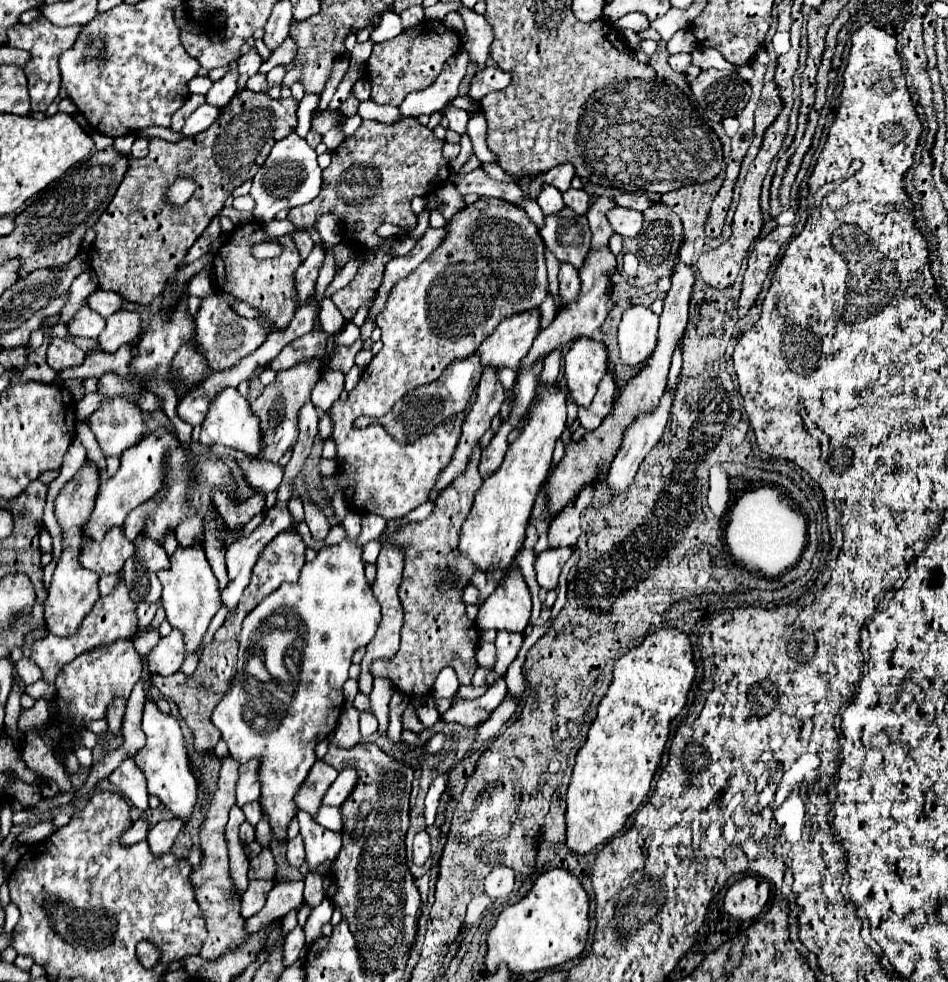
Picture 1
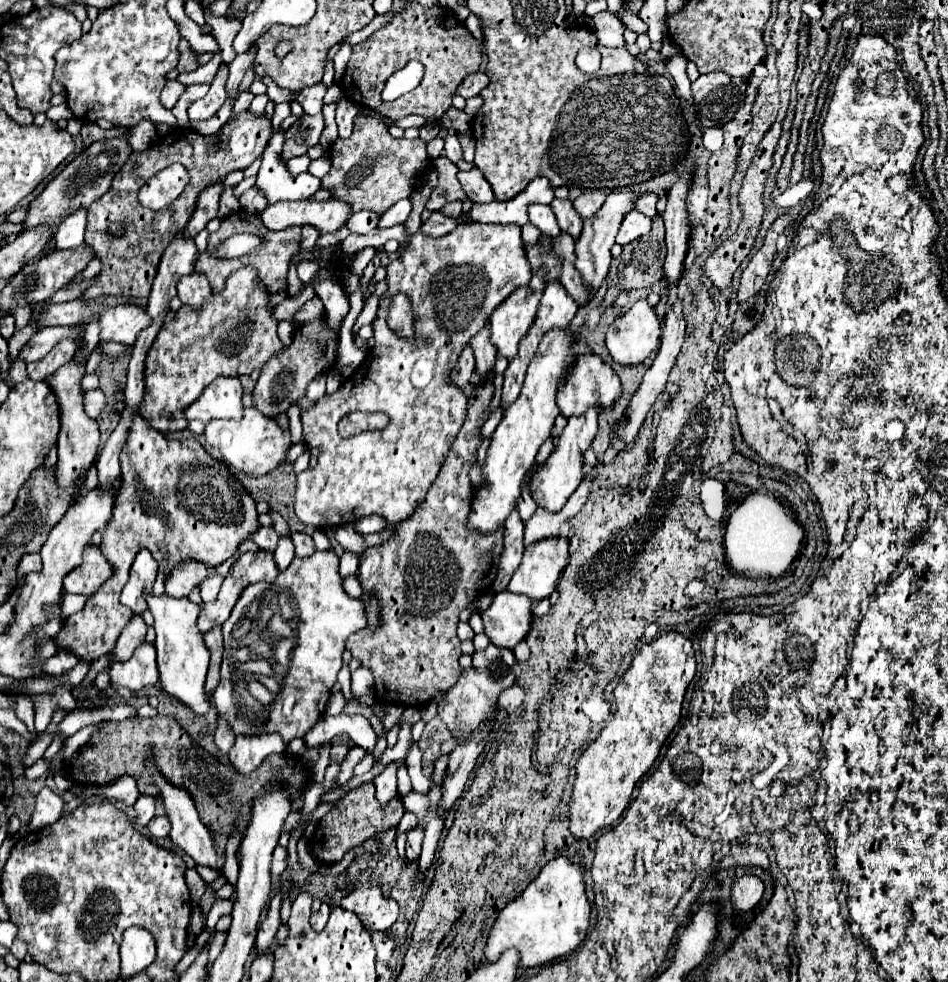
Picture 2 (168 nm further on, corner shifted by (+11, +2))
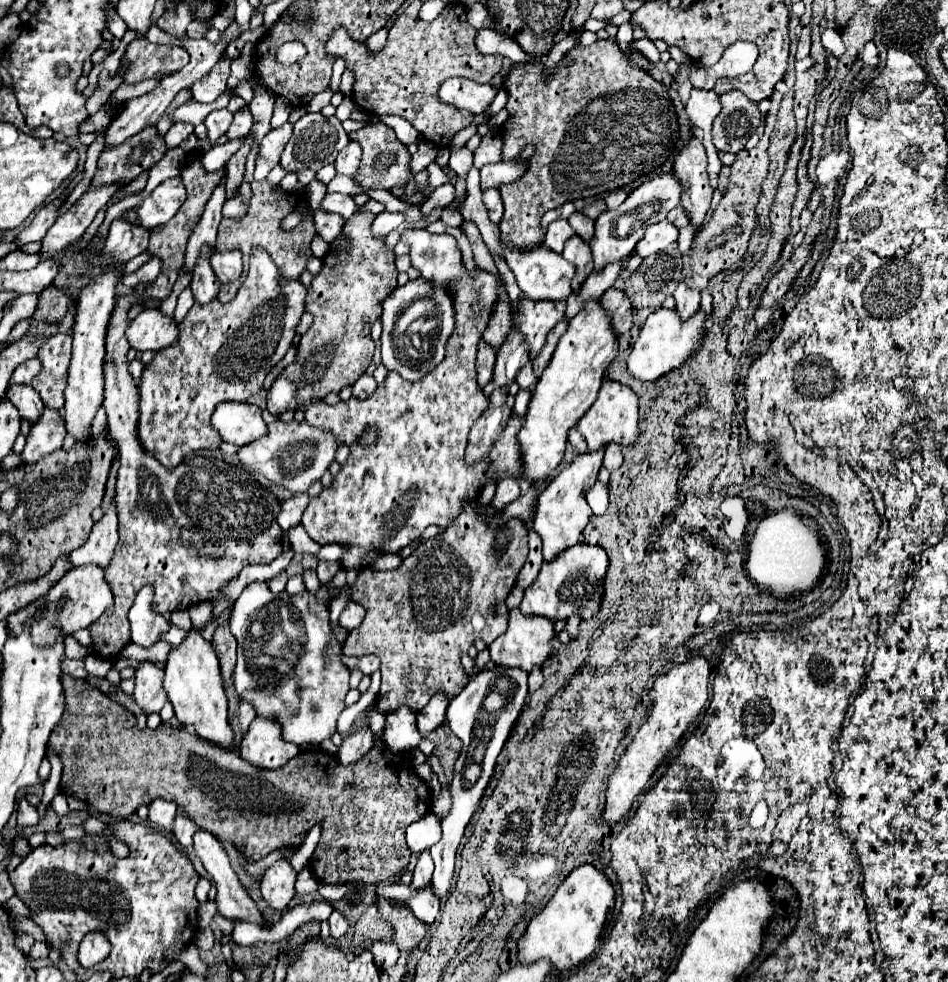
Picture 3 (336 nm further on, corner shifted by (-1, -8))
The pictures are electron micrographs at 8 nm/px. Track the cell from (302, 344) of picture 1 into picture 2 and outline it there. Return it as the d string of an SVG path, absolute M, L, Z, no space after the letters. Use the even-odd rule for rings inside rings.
M246 266L230 274L226 280L226 288L220 294L212 294L200 310L192 310L188 306L182 306L178 312L168 312L164 318L162 332L154 340L148 358L146 358L146 394L140 404L140 416L144 416L150 426L158 432L172 432L172 430L184 430L188 426L188 420L184 418L184 408L190 406L202 390L216 380L218 376L242 376L250 374L252 370L260 370L272 356L282 352L282 342L276 334L276 320L270 316L266 302L268 302L268 290L260 280L256 280L258 274L254 268Z

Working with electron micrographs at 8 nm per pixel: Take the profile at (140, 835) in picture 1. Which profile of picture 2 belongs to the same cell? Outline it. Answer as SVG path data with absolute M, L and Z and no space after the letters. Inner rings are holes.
M140 796L134 804L136 810L136 824L146 826L154 816L154 796Z

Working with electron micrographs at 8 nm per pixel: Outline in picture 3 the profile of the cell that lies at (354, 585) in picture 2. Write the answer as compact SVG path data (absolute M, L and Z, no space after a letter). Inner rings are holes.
M350 602L344 610L342 610L342 616L340 616L340 626L344 630L354 630L362 624L362 618L364 618L364 608L356 602Z

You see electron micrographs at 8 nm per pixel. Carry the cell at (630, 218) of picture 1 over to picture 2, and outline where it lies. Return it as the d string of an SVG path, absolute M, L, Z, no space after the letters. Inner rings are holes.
M630 210L622 218L622 224L620 224L620 230L618 230L618 236L616 236L616 244L624 246L624 244L640 238L642 234L648 234L648 232L650 232L650 218L636 212L636 210Z

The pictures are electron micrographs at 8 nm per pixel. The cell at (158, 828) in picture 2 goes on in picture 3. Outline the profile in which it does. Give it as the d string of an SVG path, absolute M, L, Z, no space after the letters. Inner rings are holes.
M178 814L176 820L174 820L174 838L176 842L182 846L182 848L190 848L192 846L192 836L196 834L196 824L184 816L184 814Z

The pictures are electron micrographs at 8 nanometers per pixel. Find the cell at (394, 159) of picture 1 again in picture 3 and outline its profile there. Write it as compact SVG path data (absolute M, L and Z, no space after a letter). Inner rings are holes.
M368 124L368 126L364 126L356 132L350 132L348 136L362 146L362 164L360 164L358 174L354 176L356 182L360 182L362 186L368 186L368 188L390 190L392 186L400 186L400 184L406 184L410 180L410 170L408 170L410 152L396 138L396 134L390 126L386 126L386 124Z

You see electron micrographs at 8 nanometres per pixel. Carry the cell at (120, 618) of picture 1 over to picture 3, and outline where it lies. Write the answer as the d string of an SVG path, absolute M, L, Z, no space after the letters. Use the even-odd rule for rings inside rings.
M140 282L134 286L134 296L130 298L122 294L112 310L110 326L106 328L106 366L104 366L104 410L108 416L108 432L112 434L118 452L120 452L120 470L118 470L118 482L116 482L116 504L118 504L118 546L114 550L114 558L110 566L104 572L104 578L108 580L112 594L118 594L114 606L106 610L106 616L102 616L96 626L96 630L102 630L102 658L114 660L120 650L130 642L130 624L128 624L128 610L134 604L134 598L138 590L146 584L158 586L158 614L174 612L174 610L186 610L194 604L214 600L220 594L220 588L234 580L240 570L248 564L268 564L282 552L282 528L278 526L278 512L280 502L278 498L264 488L262 484L254 482L254 478L224 460L216 458L204 458L204 456L190 456L186 458L178 468L168 470L160 466L150 454L146 454L138 442L136 424L138 424L138 386L134 378L128 372L128 360L126 354L130 350L130 344L124 336L126 326L130 324L128 310L134 304L144 304L148 298L144 294L146 282Z

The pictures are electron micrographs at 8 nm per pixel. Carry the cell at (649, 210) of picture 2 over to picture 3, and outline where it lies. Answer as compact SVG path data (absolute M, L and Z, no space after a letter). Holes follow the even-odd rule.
M676 206L674 210L670 210L666 218L668 218L676 228L682 228L682 226L688 226L688 224L690 224L690 220L688 220L688 216L686 216L686 210L682 210L682 206Z

